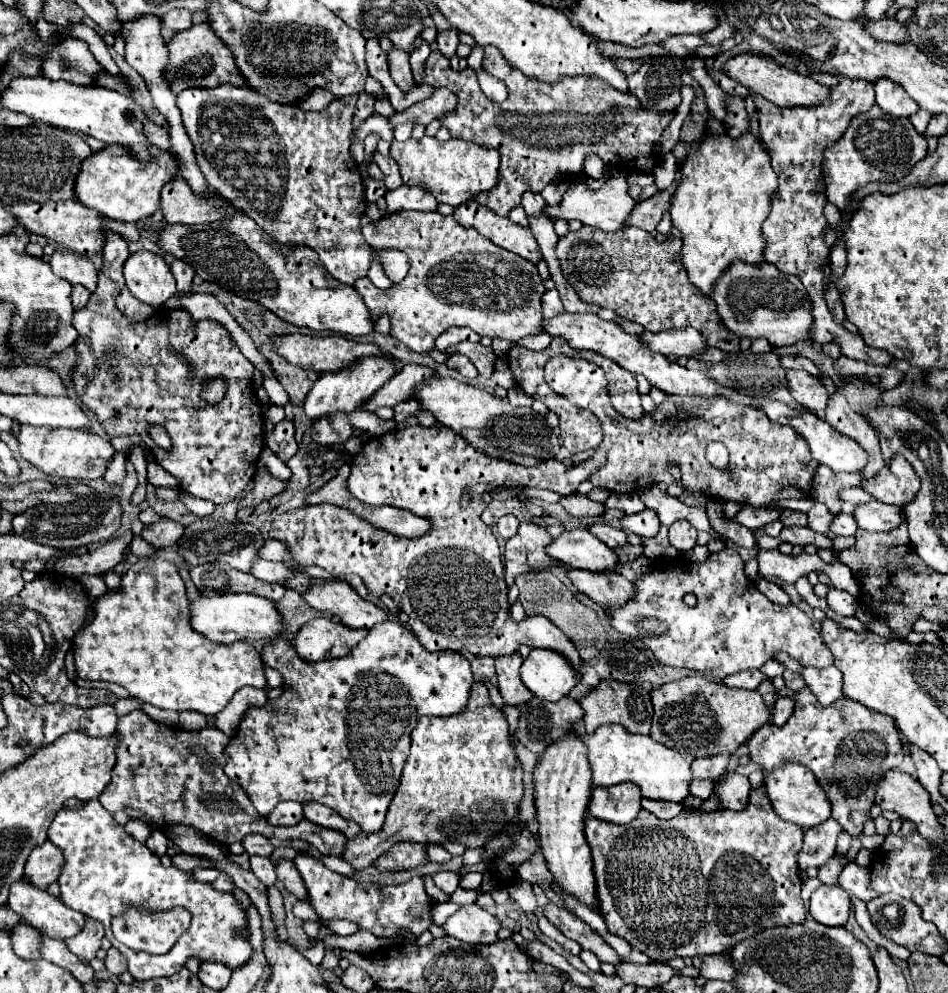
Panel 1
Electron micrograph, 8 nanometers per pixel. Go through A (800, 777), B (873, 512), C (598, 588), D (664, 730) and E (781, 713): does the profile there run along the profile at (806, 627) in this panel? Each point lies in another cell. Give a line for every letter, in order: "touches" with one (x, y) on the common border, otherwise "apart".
A: apart
B: apart
C: touches (626, 600)
D: touches (706, 676)
E: apart

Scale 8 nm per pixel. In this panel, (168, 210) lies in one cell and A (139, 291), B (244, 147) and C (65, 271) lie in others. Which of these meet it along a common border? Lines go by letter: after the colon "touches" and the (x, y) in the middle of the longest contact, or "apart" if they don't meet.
A: apart
B: touches (231, 204)
C: apart

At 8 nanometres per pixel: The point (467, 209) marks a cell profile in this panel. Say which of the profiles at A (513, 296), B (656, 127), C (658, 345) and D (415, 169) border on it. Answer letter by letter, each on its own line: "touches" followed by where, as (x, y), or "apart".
A: touches (492, 241)
B: touches (489, 208)
C: apart
D: touches (464, 202)

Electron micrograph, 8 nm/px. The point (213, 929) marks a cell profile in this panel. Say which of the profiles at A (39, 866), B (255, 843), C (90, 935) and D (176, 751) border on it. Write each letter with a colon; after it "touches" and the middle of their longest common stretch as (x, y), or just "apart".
A: touches (61, 854)
B: apart
C: touches (97, 922)
D: touches (104, 806)

